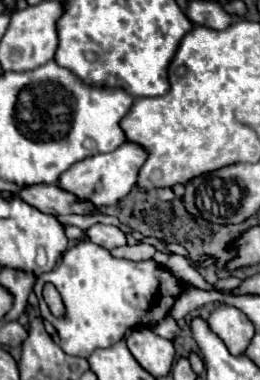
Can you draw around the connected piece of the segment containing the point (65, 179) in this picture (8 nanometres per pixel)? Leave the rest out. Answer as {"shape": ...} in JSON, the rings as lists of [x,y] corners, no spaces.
{"shape":[[[122,143],[112,153],[98,153],[92,157],[86,157],[78,163],[74,163],[70,169],[66,169],[60,179],[58,187],[74,193],[80,201],[90,201],[94,207],[108,207],[118,203],[122,197],[130,193],[130,189],[136,183],[138,169],[146,161],[146,151],[136,143]]]}

